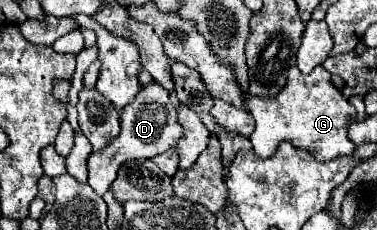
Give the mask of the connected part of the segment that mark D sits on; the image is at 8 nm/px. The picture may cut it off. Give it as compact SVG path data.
M150 83L138 91L134 97L134 103L126 105L120 111L120 123L122 131L120 135L102 151L96 151L90 155L88 161L88 185L102 197L112 181L116 179L116 173L124 161L130 159L152 159L154 155L160 155L172 147L176 147L178 139L182 137L182 125L176 117L176 105L170 99L170 93L160 87L158 83Z

